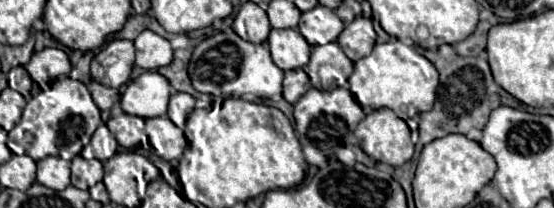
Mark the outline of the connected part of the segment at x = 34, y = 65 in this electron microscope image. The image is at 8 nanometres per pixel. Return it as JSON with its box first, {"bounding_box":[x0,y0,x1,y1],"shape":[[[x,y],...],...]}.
{"bounding_box":[25,49,71,91],"shape":[[[43,49],[41,53],[33,53],[25,69],[29,71],[31,79],[43,91],[47,91],[54,79],[71,71],[71,62],[61,49]]]}

